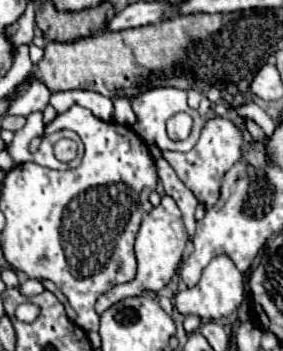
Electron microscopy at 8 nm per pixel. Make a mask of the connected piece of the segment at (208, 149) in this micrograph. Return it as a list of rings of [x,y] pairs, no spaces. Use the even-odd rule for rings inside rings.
[[[215,116],[205,122],[199,142],[189,152],[161,150],[161,154],[173,166],[179,180],[195,194],[195,198],[205,206],[205,210],[209,210],[219,200],[223,176],[231,170],[231,166],[235,162],[239,162],[243,158],[243,136],[241,136],[241,130],[229,118]]]

